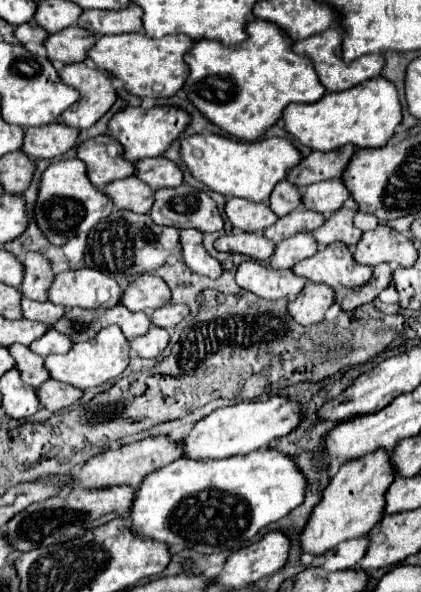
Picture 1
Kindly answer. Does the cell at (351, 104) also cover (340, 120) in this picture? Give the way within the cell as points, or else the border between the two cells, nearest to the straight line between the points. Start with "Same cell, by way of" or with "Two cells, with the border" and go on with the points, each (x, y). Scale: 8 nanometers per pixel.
Same cell, by way of (345, 120)

